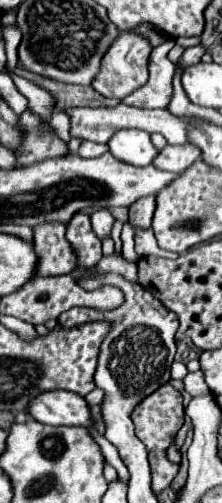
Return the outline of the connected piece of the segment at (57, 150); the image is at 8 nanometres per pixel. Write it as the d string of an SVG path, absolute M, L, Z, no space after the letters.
M29 108L19 114L19 126L23 126L23 146L19 146L17 164L31 166L43 158L63 158L69 154L67 142L61 140L49 122L43 122Z

